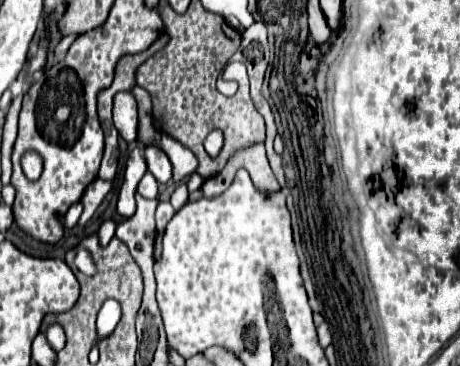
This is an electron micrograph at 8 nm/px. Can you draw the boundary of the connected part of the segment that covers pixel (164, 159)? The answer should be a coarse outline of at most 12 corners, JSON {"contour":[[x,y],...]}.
{"contour":[[155,145],[145,147],[147,169],[159,183],[173,179],[169,157]]}

